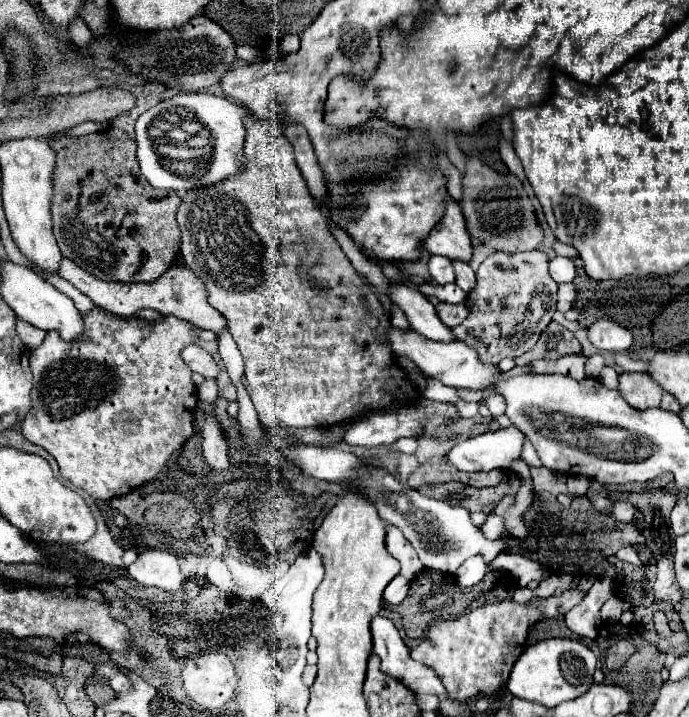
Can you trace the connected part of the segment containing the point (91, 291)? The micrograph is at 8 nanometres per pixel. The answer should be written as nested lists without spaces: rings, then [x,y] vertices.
[[[64,258],[62,264],[60,264],[60,276],[66,278],[68,282],[72,282],[96,306],[100,306],[104,310],[110,310],[114,314],[130,316],[130,314],[136,314],[142,308],[154,308],[154,310],[160,310],[164,314],[176,316],[180,320],[186,320],[186,322],[190,322],[190,324],[194,324],[198,328],[212,330],[214,334],[218,334],[220,330],[228,328],[226,320],[222,318],[222,314],[218,314],[208,304],[206,288],[202,286],[202,282],[198,282],[196,274],[190,268],[186,268],[186,266],[172,266],[172,268],[166,270],[166,274],[162,274],[162,278],[158,278],[150,286],[142,286],[142,284],[122,284],[122,282],[102,282],[102,280],[96,280],[92,274],[88,274],[86,270],[76,266],[68,258]]]

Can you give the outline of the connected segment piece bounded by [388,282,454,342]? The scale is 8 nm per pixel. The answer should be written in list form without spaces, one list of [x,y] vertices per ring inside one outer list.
[[[392,282],[392,288],[390,288],[388,296],[390,296],[392,304],[402,308],[410,326],[418,334],[422,334],[430,340],[438,340],[438,342],[452,342],[454,340],[452,330],[438,318],[436,308],[428,302],[428,298],[424,294]]]

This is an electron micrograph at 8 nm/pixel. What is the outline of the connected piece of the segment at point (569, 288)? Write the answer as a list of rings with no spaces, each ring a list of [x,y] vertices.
[[[564,284],[564,286],[558,290],[558,310],[560,310],[560,312],[570,310],[574,298],[576,298],[574,286],[572,286],[572,284]]]

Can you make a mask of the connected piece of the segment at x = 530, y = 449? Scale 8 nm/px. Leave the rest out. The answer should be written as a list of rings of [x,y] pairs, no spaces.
[[[526,439],[526,442],[524,442],[521,459],[524,462],[526,462],[529,466],[534,466],[534,467],[543,466],[540,459],[537,456],[534,447],[532,446],[531,442],[528,439]]]

